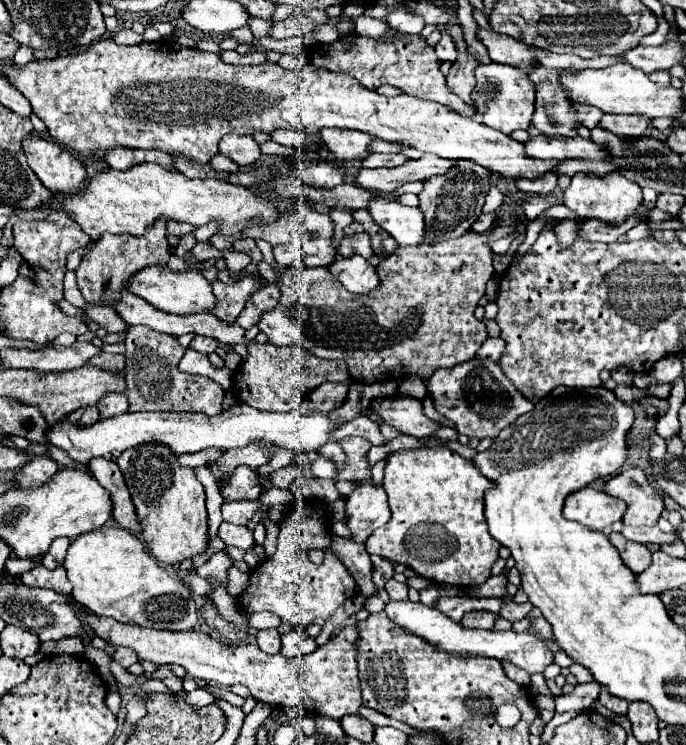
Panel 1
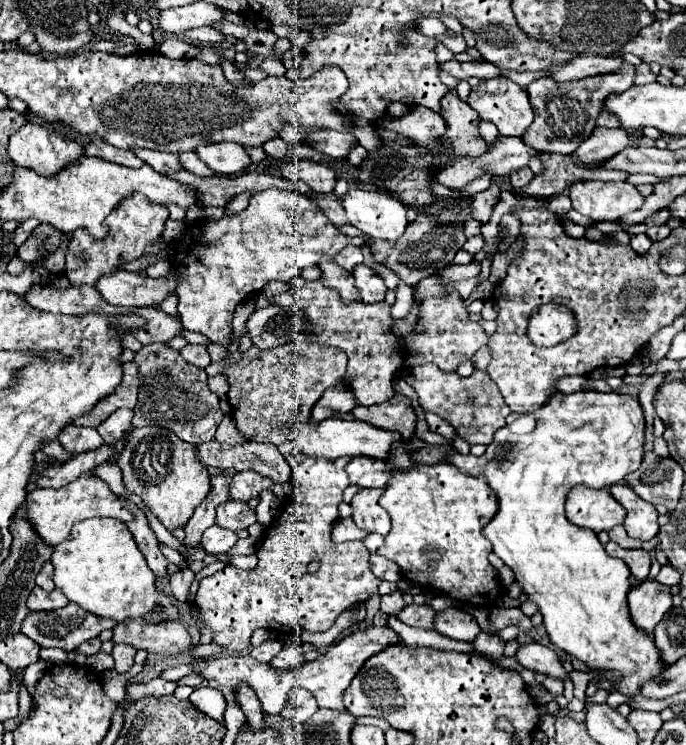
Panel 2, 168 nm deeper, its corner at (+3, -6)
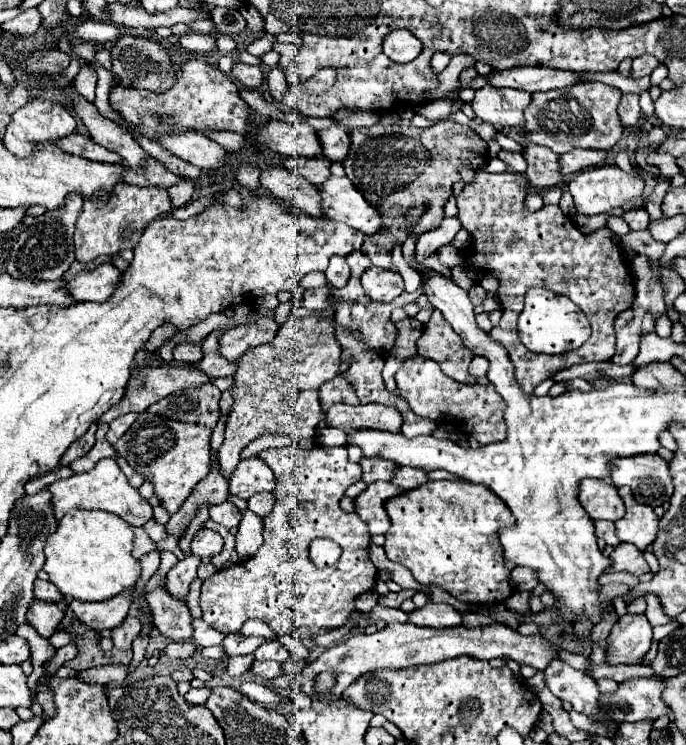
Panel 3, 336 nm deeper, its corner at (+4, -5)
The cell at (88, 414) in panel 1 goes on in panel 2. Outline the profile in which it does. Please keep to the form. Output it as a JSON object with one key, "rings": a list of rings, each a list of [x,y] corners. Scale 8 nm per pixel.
{"rings":[[[69,426],[65,428],[65,432],[59,436],[61,446],[65,448],[65,452],[77,456],[83,452],[89,452],[97,446],[103,444],[103,438],[99,436],[99,432],[95,428],[79,428],[79,426]]]}

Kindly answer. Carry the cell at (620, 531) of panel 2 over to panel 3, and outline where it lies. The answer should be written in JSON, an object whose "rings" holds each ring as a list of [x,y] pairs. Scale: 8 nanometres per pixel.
{"rings":[[[598,521],[598,523],[594,523],[594,525],[596,525],[596,535],[598,535],[600,539],[604,539],[606,545],[618,545],[618,543],[620,543],[620,539],[614,535],[614,533],[616,533],[614,523]]]}

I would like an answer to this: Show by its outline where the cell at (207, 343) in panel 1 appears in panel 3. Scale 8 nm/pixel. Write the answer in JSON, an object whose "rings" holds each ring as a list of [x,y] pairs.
{"rings":[[[180,343],[174,347],[174,359],[194,363],[202,359],[202,343]]]}

